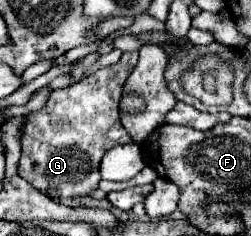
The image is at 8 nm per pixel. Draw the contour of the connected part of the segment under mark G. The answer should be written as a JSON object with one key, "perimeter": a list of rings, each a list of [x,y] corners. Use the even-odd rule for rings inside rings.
{"perimeter":[[[123,53],[119,63],[103,67],[83,81],[51,93],[45,109],[31,113],[23,125],[19,173],[51,199],[83,197],[97,189],[99,163],[107,149],[129,143],[131,137],[119,121],[117,101],[139,53]]]}

